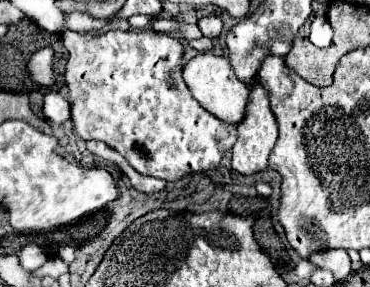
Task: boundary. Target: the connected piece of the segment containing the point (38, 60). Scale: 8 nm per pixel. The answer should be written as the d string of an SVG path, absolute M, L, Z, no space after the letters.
M42 48L38 50L30 62L28 62L28 70L34 82L42 84L42 86L52 86L54 84L54 72L52 72L52 50L50 48Z

